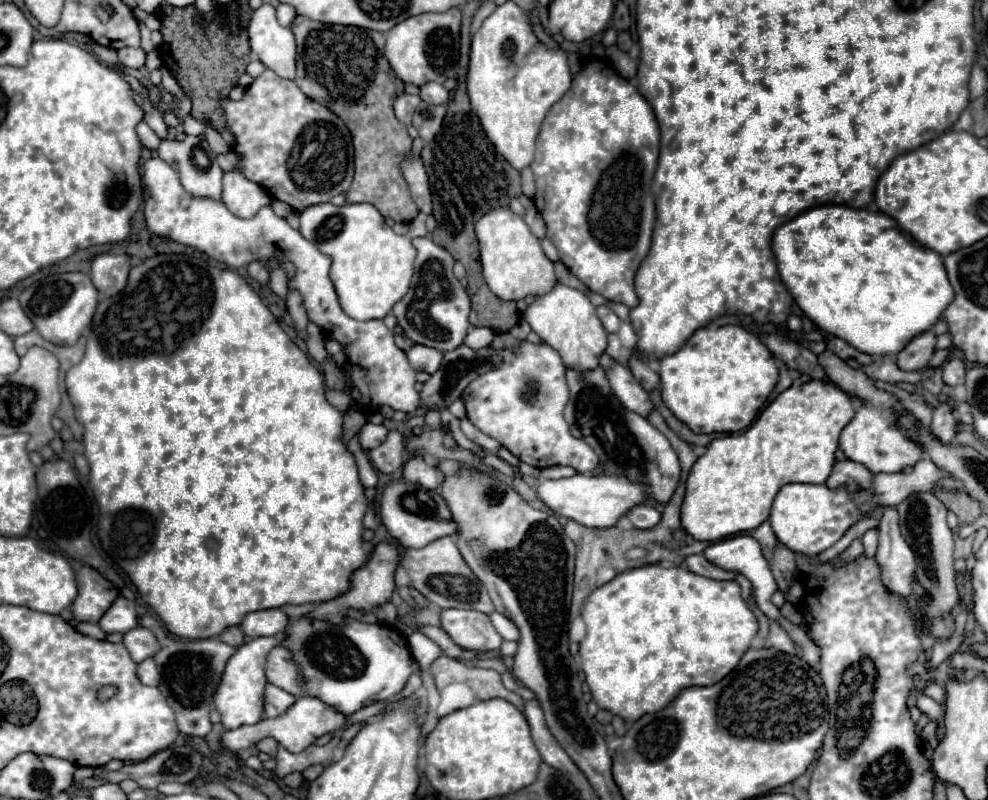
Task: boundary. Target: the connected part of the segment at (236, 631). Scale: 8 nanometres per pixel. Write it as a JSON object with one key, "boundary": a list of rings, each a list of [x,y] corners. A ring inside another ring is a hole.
{"boundary":[[[232,626],[232,628],[226,628],[220,636],[218,636],[220,640],[224,640],[226,644],[230,644],[230,646],[234,646],[234,648],[238,648],[238,646],[242,646],[242,642],[244,642],[244,634],[242,634],[242,630],[238,628],[238,626]]]}

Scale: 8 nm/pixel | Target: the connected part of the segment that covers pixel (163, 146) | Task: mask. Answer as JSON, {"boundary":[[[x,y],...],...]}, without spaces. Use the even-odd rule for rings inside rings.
{"boundary":[[[186,136],[184,140],[162,140],[158,146],[158,156],[170,162],[180,172],[180,182],[184,190],[192,196],[206,196],[220,200],[222,196],[222,170],[216,162],[216,152],[208,148],[208,142],[198,136]]]}

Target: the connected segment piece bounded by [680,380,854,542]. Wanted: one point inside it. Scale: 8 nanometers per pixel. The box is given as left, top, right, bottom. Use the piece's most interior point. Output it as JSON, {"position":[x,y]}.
{"position":[730,489]}

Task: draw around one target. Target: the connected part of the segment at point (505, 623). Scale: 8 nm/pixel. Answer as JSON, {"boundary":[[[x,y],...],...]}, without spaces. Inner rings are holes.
{"boundary":[[[494,612],[490,616],[494,628],[498,630],[498,634],[504,638],[504,640],[512,640],[512,642],[518,642],[520,640],[520,630],[516,628],[516,624],[512,624],[512,620],[508,620],[504,614],[498,614]]]}

